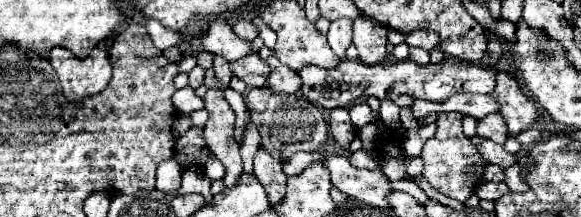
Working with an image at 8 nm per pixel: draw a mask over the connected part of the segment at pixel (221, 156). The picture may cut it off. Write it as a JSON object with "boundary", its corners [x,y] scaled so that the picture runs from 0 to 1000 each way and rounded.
{"boundary":[[[360,410],[349,465],[353,465],[353,502],[360,512],[360,548],[353,576],[356,677],[391,779],[391,806],[384,816],[387,853],[401,862],[418,788],[411,668],[401,641],[404,521],[387,465],[380,410]]]}

